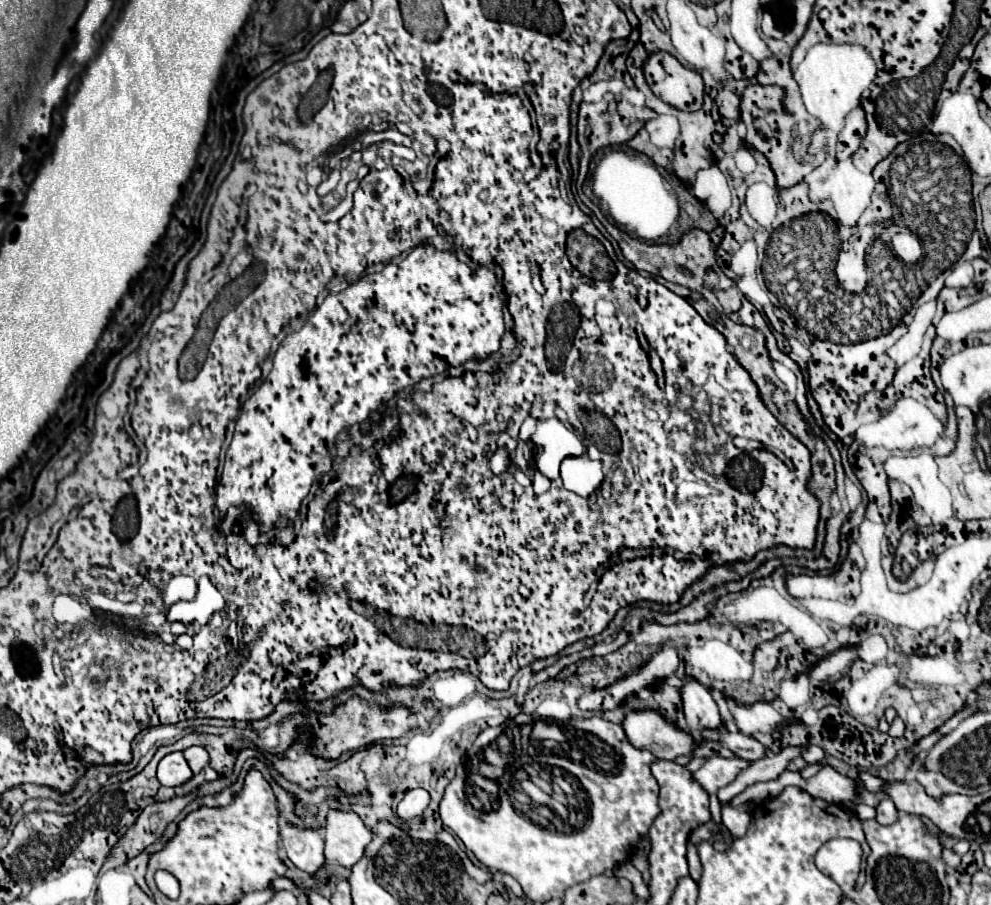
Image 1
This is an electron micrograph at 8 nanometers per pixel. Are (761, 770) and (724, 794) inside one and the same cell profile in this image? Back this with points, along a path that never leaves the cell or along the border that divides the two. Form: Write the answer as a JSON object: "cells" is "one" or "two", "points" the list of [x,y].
{"cells":"one","points":[[742,780]]}

